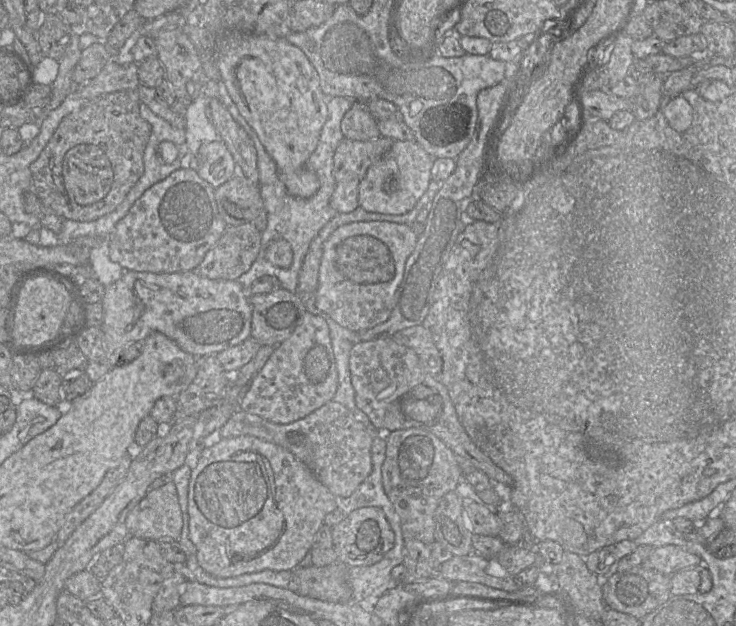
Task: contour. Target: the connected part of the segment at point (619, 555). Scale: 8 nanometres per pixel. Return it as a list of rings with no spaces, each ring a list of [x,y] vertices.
[[[622,540],[588,555],[585,558],[586,565],[597,576],[605,578],[617,571],[619,561],[634,552],[637,547],[634,540]]]

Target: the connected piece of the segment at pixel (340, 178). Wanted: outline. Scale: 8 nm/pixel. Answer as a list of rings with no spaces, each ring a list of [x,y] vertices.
[[[380,136],[369,141],[358,141],[344,138],[338,145],[334,155],[333,175],[335,188],[330,198],[331,207],[338,214],[346,214],[359,207],[359,184],[371,165],[382,158],[391,148],[395,140]]]

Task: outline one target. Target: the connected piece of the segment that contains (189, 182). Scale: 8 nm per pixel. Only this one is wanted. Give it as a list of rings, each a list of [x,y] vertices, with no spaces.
[[[179,169],[156,183],[134,203],[108,235],[109,257],[125,270],[151,273],[197,271],[227,224],[220,216],[215,189],[192,169]]]

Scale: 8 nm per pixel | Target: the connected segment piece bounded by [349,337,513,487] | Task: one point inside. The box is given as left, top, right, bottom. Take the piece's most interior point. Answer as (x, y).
(391, 387)

